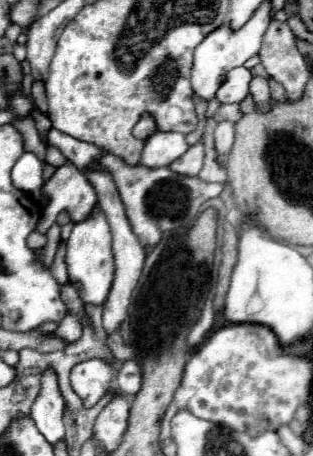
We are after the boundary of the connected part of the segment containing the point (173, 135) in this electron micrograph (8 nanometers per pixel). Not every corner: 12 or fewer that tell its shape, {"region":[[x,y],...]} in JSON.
{"region":[[155,132],[141,164],[169,166],[189,150],[185,134]]}

